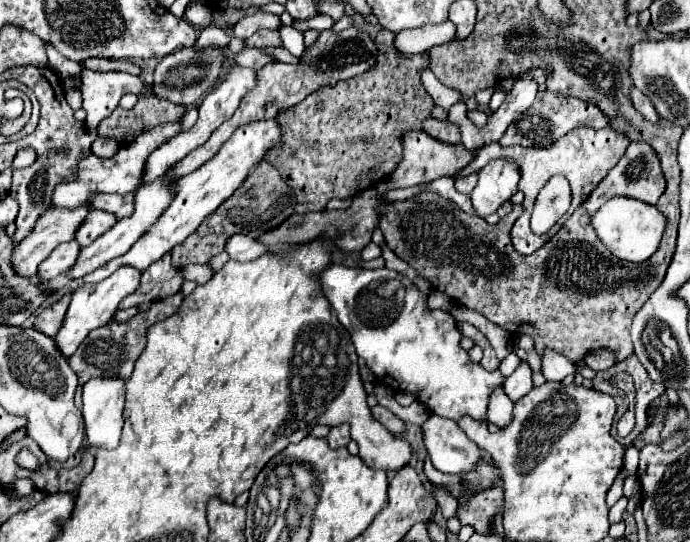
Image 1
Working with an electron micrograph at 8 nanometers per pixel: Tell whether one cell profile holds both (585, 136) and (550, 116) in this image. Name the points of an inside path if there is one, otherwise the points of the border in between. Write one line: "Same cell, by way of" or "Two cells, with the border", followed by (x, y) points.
Two cells, with the border (525, 147), (551, 145), (560, 137), (566, 135), (566, 133), (578, 127), (586, 126), (593, 127), (594, 129), (603, 129), (609, 126)

